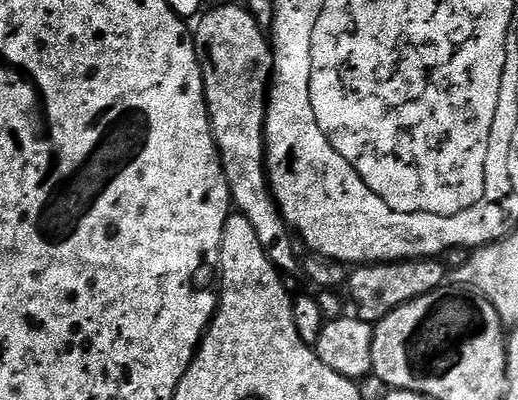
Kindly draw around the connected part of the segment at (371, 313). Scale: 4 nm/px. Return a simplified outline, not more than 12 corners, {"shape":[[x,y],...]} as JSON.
{"shape":[[435,257],[359,265],[345,290],[372,325],[444,286]]}

